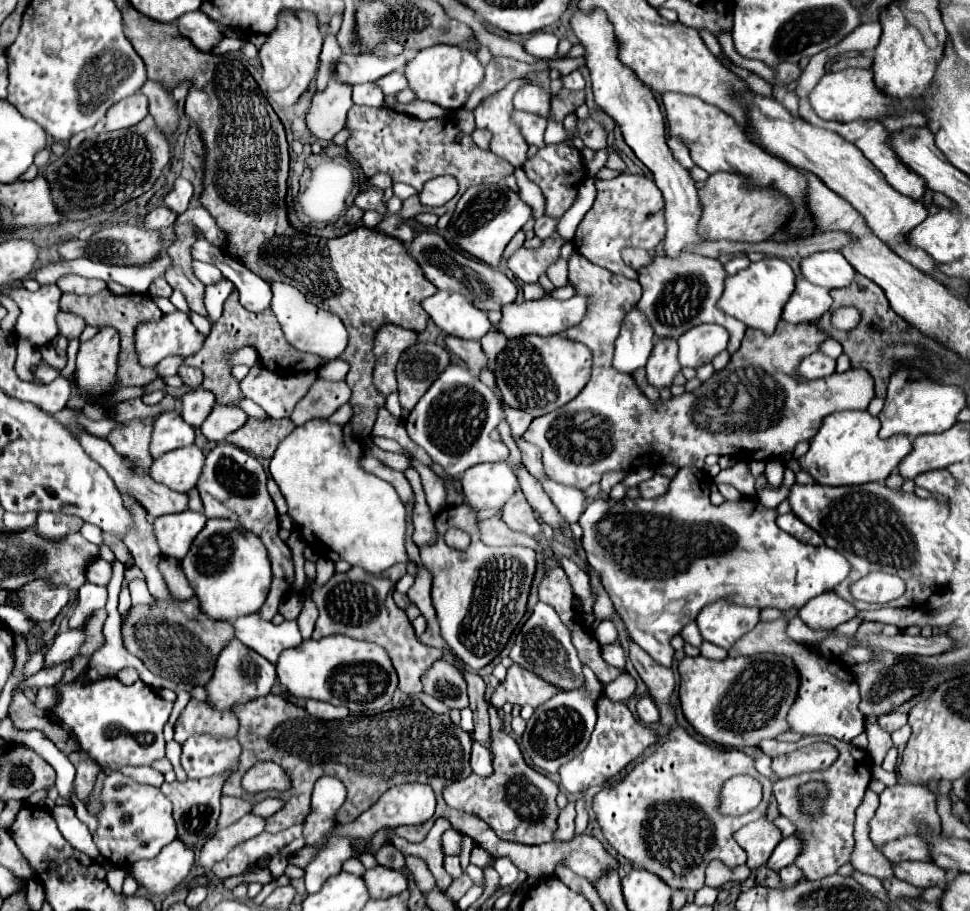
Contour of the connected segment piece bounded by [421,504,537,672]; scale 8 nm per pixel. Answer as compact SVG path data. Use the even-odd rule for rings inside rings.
M467 504L459 506L447 506L435 516L435 526L437 526L437 542L433 546L423 546L421 548L421 560L427 566L427 570L433 574L433 606L437 610L437 620L441 626L441 636L445 642L451 646L453 654L461 658L471 670L481 670L485 668L505 646L515 630L517 622L525 614L525 604L531 588L531 580L535 574L535 550L523 548L523 546L503 546L503 548L491 548L485 546L479 538L479 528L477 528L477 518L469 510ZM449 528L463 528L471 536L471 544L465 552L453 550L445 544L443 536Z

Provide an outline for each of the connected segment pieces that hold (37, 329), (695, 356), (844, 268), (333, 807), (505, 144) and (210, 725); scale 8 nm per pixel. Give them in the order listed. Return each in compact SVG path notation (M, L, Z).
M23 286L11 288L7 294L19 306L21 314L15 322L15 336L27 340L33 348L41 348L59 334L57 314L61 290L51 286L41 286L37 292L29 292Z
M701 324L685 332L679 340L679 362L681 366L699 368L713 362L713 358L727 350L729 332L717 324Z
M817 252L801 260L801 274L827 290L845 288L855 278L853 266L841 252Z
M323 776L317 780L315 790L313 790L313 798L311 798L311 812L305 818L303 824L303 836L307 840L307 846L315 846L317 854L313 856L313 860L305 866L305 888L307 894L315 894L321 890L321 886L325 884L325 880L329 876L335 876L341 872L341 866L345 860L353 858L353 846L351 846L351 838L339 836L337 834L337 810L343 806L347 796L347 790L343 788L343 782L337 780L335 776Z
M513 80L503 90L487 96L475 108L477 128L485 128L493 134L491 152L503 156L513 166L521 168L525 162L527 142L521 134L521 128L513 124L513 96L523 86L525 80Z
M189 700L175 722L175 740L185 742L195 732L215 732L217 736L237 736L239 720L231 710L215 710L207 702Z

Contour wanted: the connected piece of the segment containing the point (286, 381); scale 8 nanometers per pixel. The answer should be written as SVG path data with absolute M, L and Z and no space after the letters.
M255 364L241 380L241 392L245 398L257 402L271 418L287 418L295 404L309 392L315 378L317 372L279 378L261 364Z

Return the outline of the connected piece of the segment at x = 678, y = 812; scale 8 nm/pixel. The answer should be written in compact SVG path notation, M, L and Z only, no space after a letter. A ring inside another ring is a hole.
M631 642L629 658L649 688L649 696L655 700L661 712L661 722L669 728L669 736L667 742L659 744L653 754L639 762L623 778L623 782L603 788L595 796L595 822L601 826L609 844L631 864L657 874L675 890L697 892L705 886L705 870L713 860L719 860L729 868L737 868L747 862L745 850L735 842L733 834L745 824L767 816L767 808L773 798L773 780L761 776L753 766L751 756L745 752L709 748L709 744L701 744L689 736L677 724L675 706L671 704L671 694L675 690L671 668L653 664L647 652L635 646L635 642ZM739 774L753 776L761 782L763 800L747 814L725 816L719 808L721 788L729 778Z

